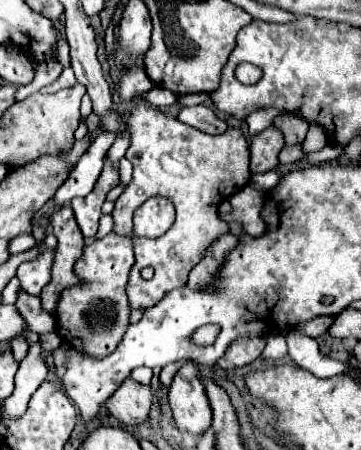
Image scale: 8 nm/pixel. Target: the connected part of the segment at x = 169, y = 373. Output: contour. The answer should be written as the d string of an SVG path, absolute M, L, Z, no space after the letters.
M182 359L174 363L169 363L164 367L164 369L162 369L162 373L160 373L160 381L162 381L162 385L164 385L166 389L170 388L176 371L178 371L178 369L180 369L180 367L182 367L182 365L184 365L187 362L187 359Z

